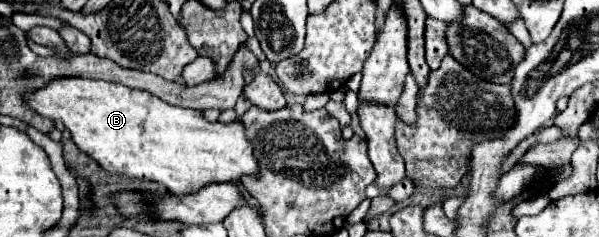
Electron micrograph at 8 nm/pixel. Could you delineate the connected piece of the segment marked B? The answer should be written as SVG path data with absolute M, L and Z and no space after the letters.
M69 76L53 78L47 86L23 94L23 100L41 116L63 122L77 148L97 160L109 174L157 182L173 194L199 190L207 182L231 182L243 174L259 172L243 124L207 122L199 110L171 106L145 90Z

